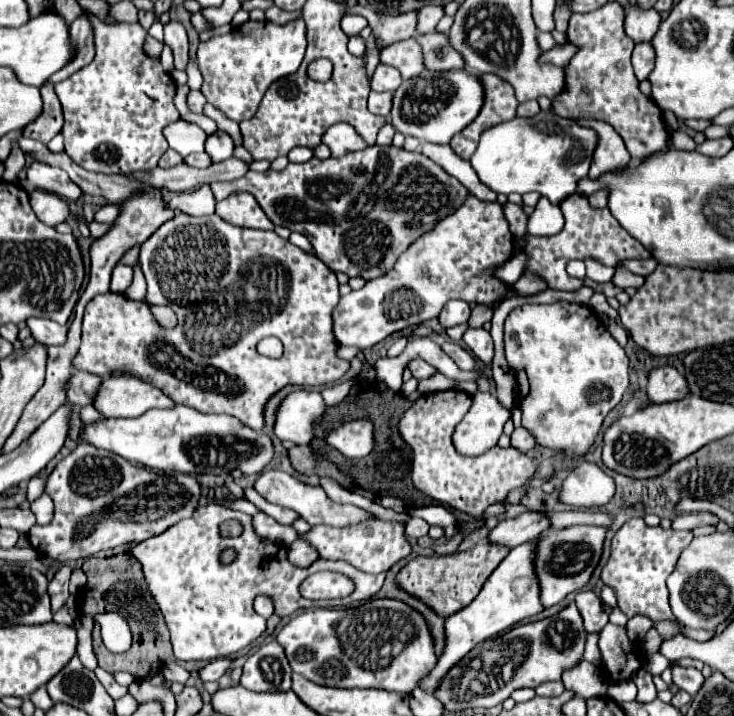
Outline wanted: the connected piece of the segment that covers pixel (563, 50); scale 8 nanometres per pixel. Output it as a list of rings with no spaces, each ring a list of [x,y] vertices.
[[[557,44],[555,48],[541,52],[539,60],[541,60],[543,64],[565,66],[565,64],[571,60],[571,56],[573,56],[575,52],[577,52],[577,48],[575,48],[575,46],[571,46],[571,44]]]

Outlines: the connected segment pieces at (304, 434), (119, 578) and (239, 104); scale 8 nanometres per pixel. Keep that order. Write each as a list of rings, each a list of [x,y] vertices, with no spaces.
[[[295,390],[287,394],[275,414],[273,434],[283,442],[309,444],[313,422],[325,412],[325,402],[317,390]]]
[[[117,554],[109,558],[91,556],[83,562],[81,568],[87,574],[87,586],[81,590],[81,606],[79,606],[81,616],[95,616],[101,612],[119,612],[129,622],[129,628],[133,634],[131,648],[123,654],[113,654],[107,648],[103,648],[103,642],[99,636],[99,624],[95,622],[93,650],[97,654],[99,666],[111,674],[125,670],[139,680],[147,678],[149,672],[157,668],[157,660],[163,664],[163,614],[159,612],[157,602],[147,588],[147,580],[143,576],[141,564],[129,554]]]
[[[303,18],[289,24],[245,22],[225,36],[215,36],[199,44],[197,58],[203,74],[203,96],[221,108],[231,120],[243,122],[253,118],[265,90],[281,76],[293,74],[305,56],[305,22]]]

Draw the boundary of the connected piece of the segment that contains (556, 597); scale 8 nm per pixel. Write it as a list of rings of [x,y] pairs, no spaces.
[[[567,526],[567,528],[549,528],[535,542],[535,574],[541,590],[541,604],[545,608],[559,604],[569,592],[575,592],[587,584],[591,572],[595,570],[601,548],[603,548],[605,528],[599,526]]]

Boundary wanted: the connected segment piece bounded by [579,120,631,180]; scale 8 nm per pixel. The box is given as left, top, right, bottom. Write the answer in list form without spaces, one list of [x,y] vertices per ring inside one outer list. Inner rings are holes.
[[[583,120],[579,124],[591,126],[599,132],[599,148],[595,150],[591,170],[589,170],[591,180],[597,180],[597,178],[601,178],[603,174],[609,174],[609,172],[621,172],[621,170],[629,168],[631,156],[625,148],[621,136],[615,134],[615,130],[609,124],[597,122],[597,120],[593,120],[593,122]]]

